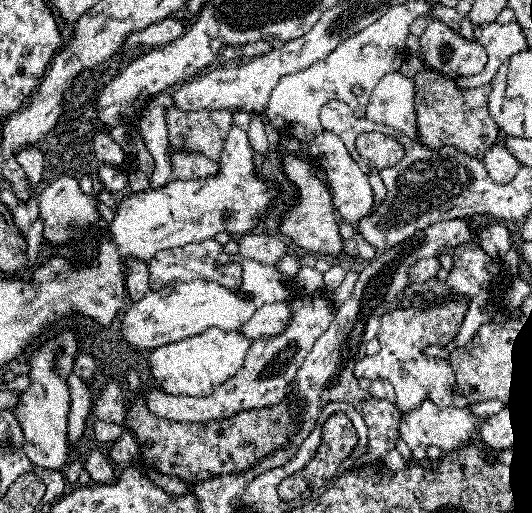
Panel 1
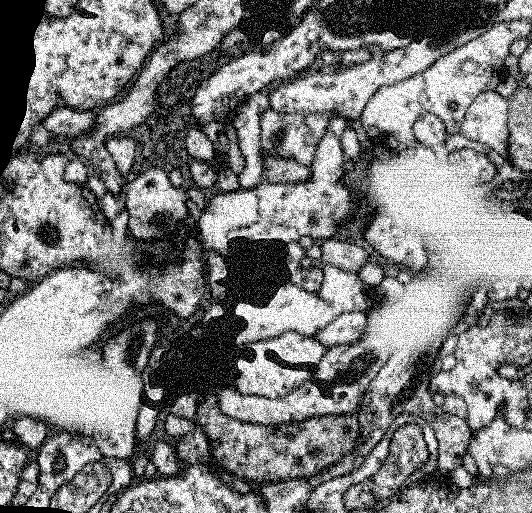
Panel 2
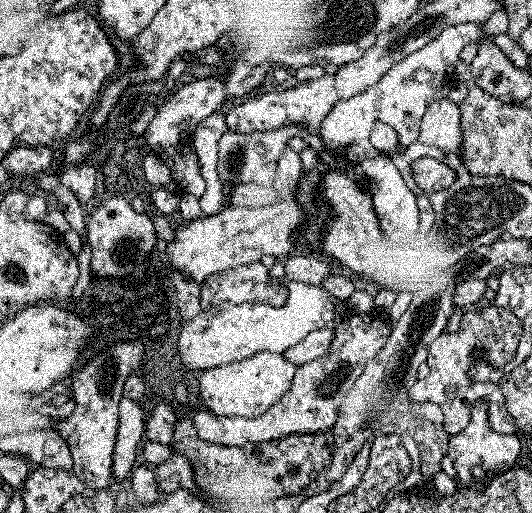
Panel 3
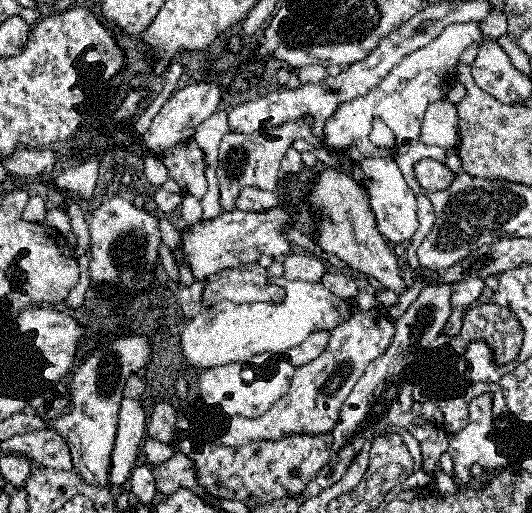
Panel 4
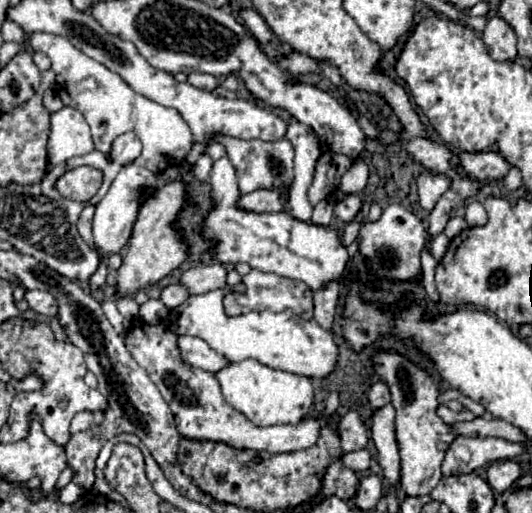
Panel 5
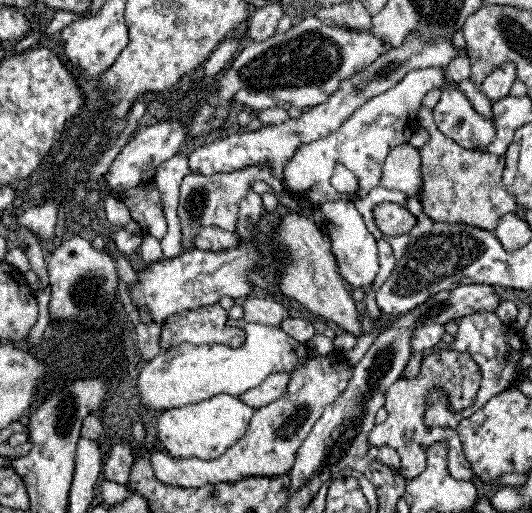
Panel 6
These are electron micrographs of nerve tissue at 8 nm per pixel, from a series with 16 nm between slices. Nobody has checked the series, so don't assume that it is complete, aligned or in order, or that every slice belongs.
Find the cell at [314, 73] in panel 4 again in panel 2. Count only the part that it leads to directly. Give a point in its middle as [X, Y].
[351, 58]

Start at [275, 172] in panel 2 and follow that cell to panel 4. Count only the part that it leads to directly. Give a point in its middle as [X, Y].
[252, 200]

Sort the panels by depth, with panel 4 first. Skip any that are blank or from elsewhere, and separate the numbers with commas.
4, 6, 3, 5, 2, 1

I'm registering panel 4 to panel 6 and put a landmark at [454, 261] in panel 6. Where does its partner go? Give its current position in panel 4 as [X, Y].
[494, 216]

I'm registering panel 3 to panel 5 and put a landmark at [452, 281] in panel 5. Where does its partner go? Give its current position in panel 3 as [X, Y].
[60, 275]

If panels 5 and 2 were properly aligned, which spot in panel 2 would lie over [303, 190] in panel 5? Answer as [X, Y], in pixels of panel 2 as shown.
[249, 160]

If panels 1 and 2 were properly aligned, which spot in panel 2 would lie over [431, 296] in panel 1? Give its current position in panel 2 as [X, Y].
[510, 316]

